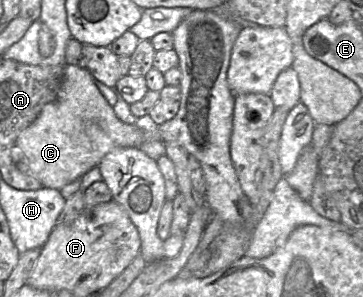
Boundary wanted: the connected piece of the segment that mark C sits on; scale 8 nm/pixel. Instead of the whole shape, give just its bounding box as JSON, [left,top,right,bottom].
[16,64,145,190]

